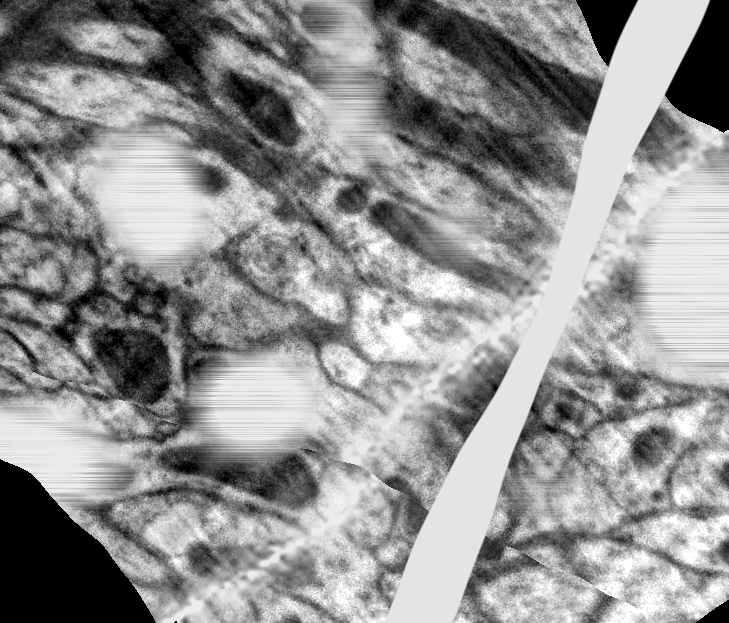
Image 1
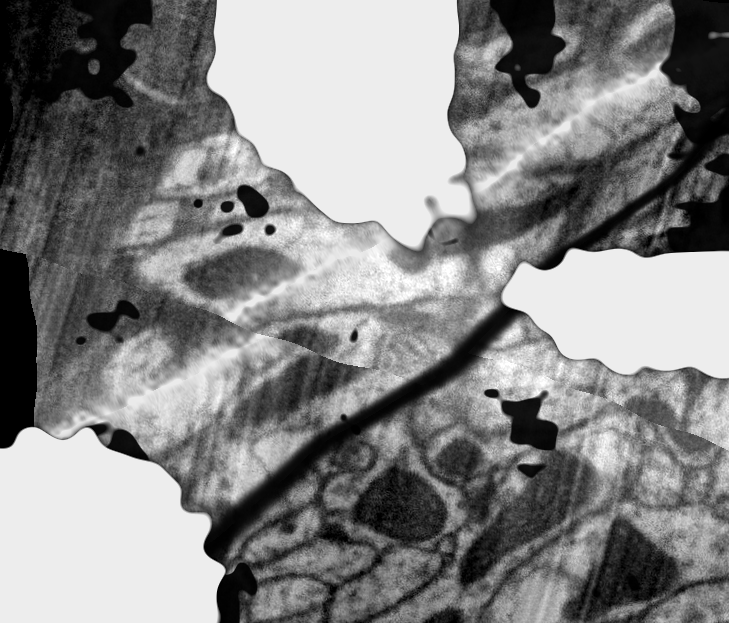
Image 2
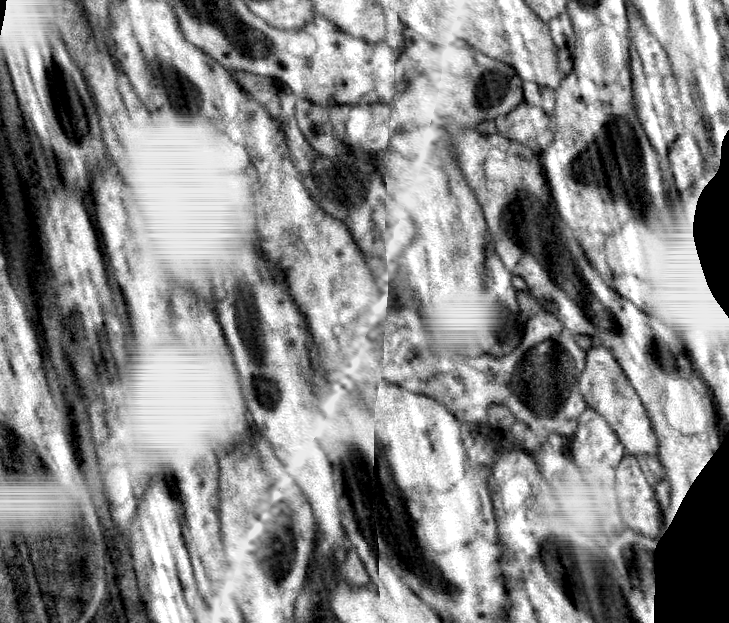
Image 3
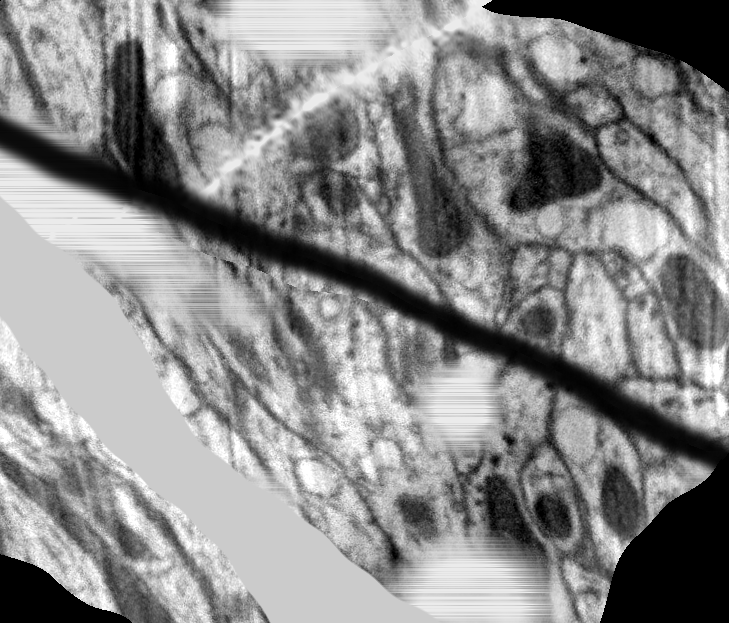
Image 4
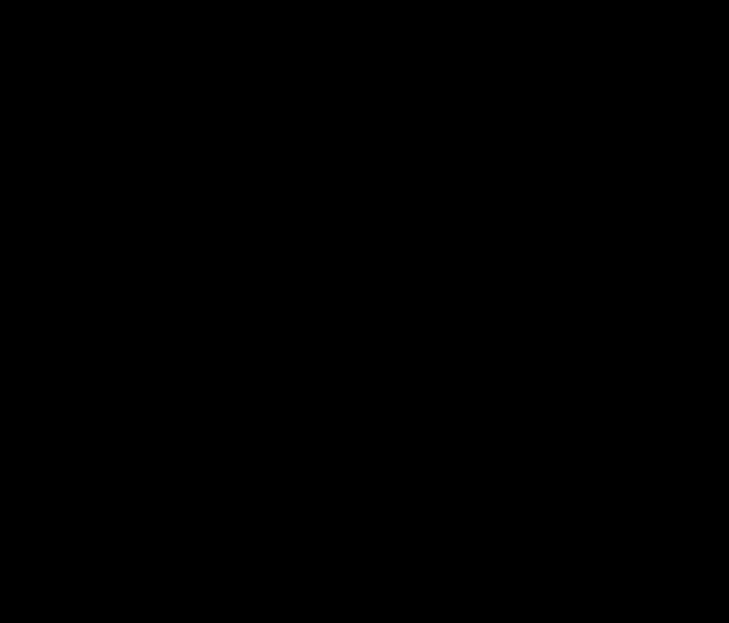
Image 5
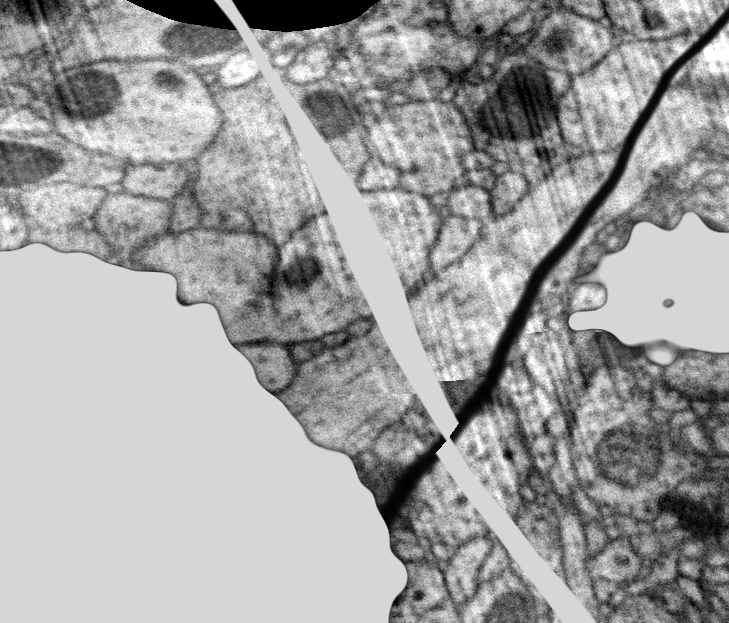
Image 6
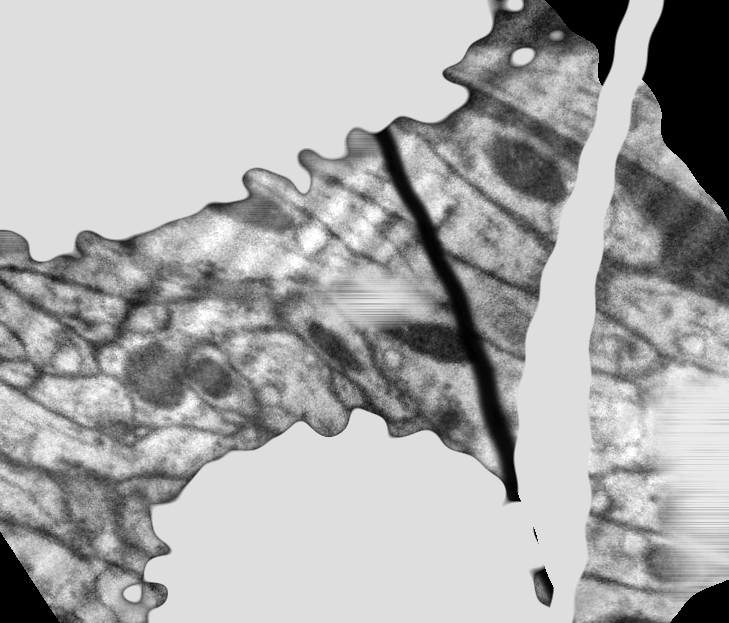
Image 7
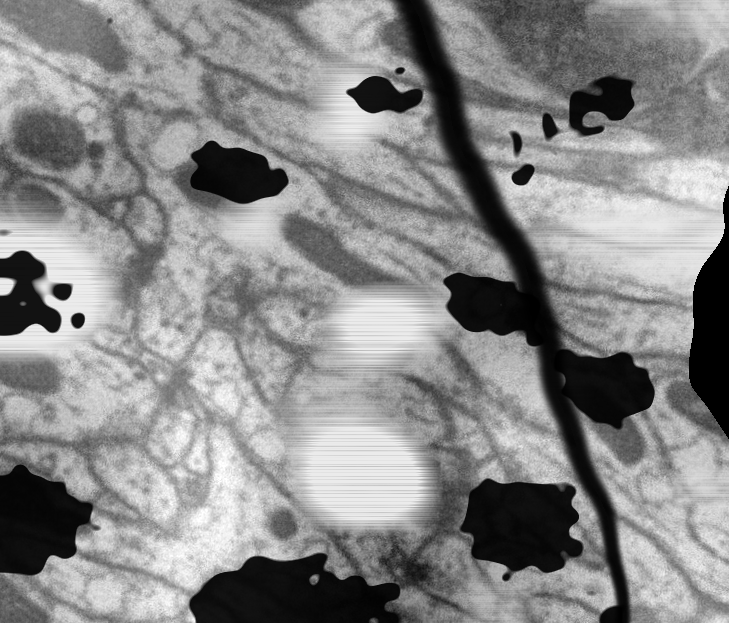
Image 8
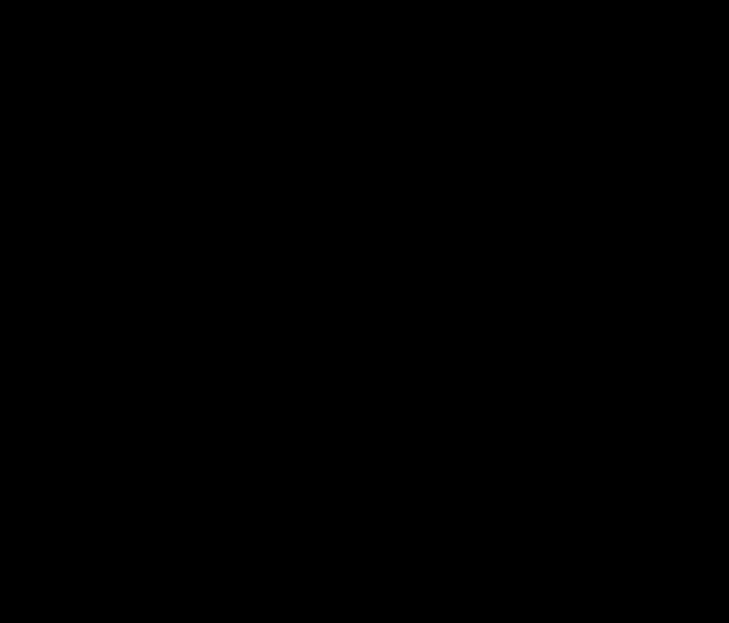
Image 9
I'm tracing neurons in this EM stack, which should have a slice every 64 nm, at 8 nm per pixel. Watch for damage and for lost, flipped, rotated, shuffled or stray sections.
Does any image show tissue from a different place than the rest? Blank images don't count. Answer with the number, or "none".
6

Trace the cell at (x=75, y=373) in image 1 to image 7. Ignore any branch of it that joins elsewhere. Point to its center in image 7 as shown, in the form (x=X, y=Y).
(x=52, y=347)

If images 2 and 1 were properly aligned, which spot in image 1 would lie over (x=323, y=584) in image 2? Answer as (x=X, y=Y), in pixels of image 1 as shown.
(x=28, y=362)

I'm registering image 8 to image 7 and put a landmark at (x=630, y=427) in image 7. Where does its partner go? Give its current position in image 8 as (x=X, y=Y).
(x=161, y=135)

